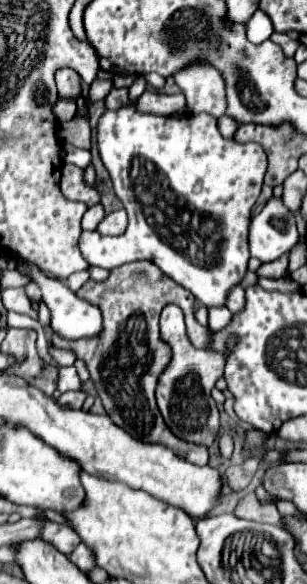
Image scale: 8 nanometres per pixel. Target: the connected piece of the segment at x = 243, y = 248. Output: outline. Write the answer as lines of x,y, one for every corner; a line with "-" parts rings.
136,77
132,87
130,87
130,99
132,103
123,107
118,111
107,110
98,122
98,151
100,157
110,173
110,179
114,183
114,191
118,195
118,199
124,203
124,209
128,211
128,229
124,235
120,237
102,237
98,231
82,231
80,235
80,251
84,255
84,259
90,265
102,267
102,269
114,269
120,267
124,263
130,261
138,261
138,259
150,259
154,261
168,277
172,277
176,283
184,285
188,291
192,291
196,295
198,301
202,301
206,307
226,307
226,299
228,293
242,283
242,279
246,277
248,271
248,259
250,259
250,249
248,249
248,229
250,229
250,221
252,221
252,207
260,195
262,189
262,179
266,173
266,153
258,143
238,143
234,139
224,139
218,133
216,127
216,119
212,115
190,115
186,119
168,119
168,117
158,117
158,115
140,113
135,109
134,103
144,93
146,89
146,79
144,77

